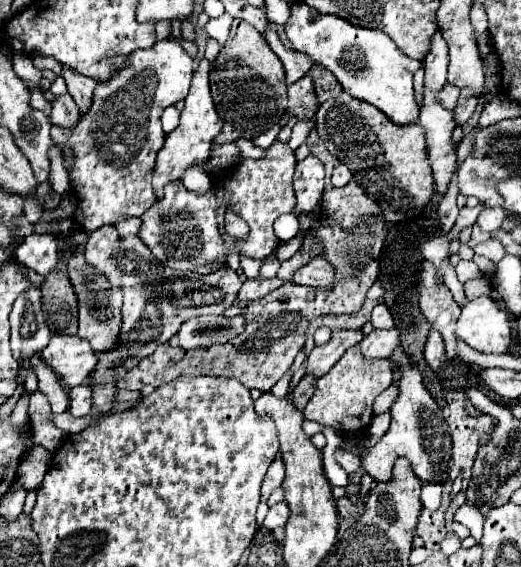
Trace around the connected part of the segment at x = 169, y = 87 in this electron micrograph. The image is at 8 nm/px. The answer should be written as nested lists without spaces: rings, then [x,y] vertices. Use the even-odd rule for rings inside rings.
[[[176,38],[160,40],[148,50],[136,50],[136,54],[132,54],[130,66],[124,68],[122,74],[116,74],[112,82],[104,82],[96,86],[92,110],[82,116],[76,128],[64,130],[58,126],[52,126],[52,138],[56,146],[60,148],[72,146],[74,150],[70,186],[72,190],[76,190],[80,198],[74,220],[82,226],[82,230],[86,230],[86,234],[92,234],[104,224],[114,224],[120,216],[142,216],[156,202],[150,180],[152,180],[152,166],[156,162],[156,154],[162,148],[166,138],[166,132],[162,130],[162,124],[160,124],[160,116],[168,106],[188,96],[192,72],[194,72],[194,60],[180,46],[180,42]]]

